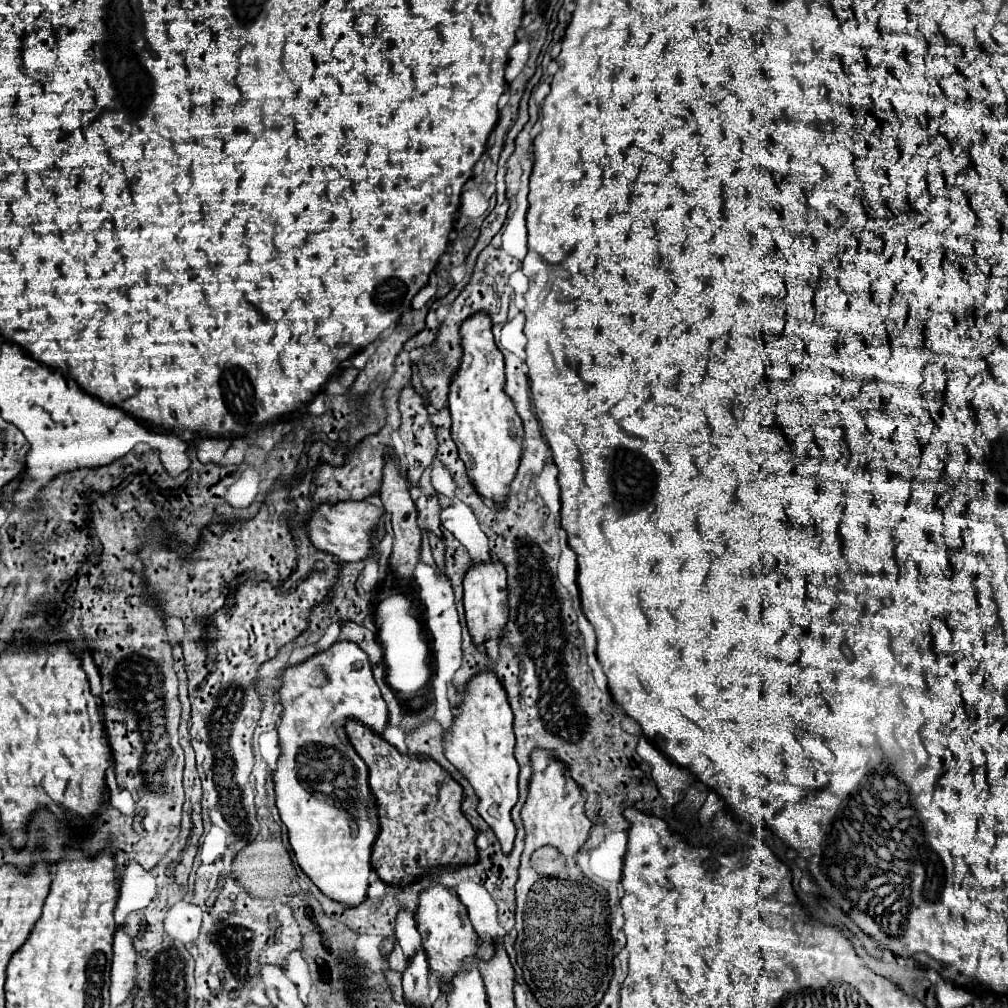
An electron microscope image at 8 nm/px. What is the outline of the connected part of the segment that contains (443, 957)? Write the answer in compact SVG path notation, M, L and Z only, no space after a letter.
M431 883L427 889L419 893L419 907L417 907L417 929L423 937L423 949L429 959L429 967L439 973L439 981L445 987L453 975L459 971L465 957L477 953L477 935L463 909L459 897L443 887L441 883Z

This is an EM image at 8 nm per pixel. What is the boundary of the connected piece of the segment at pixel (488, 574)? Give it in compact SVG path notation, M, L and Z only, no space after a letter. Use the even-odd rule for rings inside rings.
M491 557L491 561L487 565L473 565L471 563L471 567L463 579L463 589L465 589L463 605L465 605L467 627L469 627L469 633L475 641L475 645L483 645L489 637L499 639L501 631L505 627L505 621L507 621L507 609L509 609L503 565L499 565L499 561L495 561L495 557Z

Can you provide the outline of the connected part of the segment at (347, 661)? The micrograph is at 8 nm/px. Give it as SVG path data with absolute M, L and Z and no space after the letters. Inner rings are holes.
M333 643L329 649L315 653L297 665L289 665L283 671L279 701L283 705L281 723L277 727L281 755L273 775L273 787L281 821L289 831L291 849L299 867L327 897L345 905L359 905L365 899L369 887L367 877L371 869L371 845L377 837L379 823L375 797L367 783L367 765L349 743L343 723L347 719L357 719L375 733L383 733L383 727L389 719L387 705L371 673L371 663L355 643Z

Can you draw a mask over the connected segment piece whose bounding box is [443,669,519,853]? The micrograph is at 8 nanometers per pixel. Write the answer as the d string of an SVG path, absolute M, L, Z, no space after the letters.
M493 669L479 671L465 683L463 697L457 703L455 711L457 713L451 721L451 727L443 733L445 757L469 779L479 797L479 815L495 831L503 853L509 853L515 841L515 825L509 813L517 803L519 765L513 757L513 711L509 707L507 693Z

